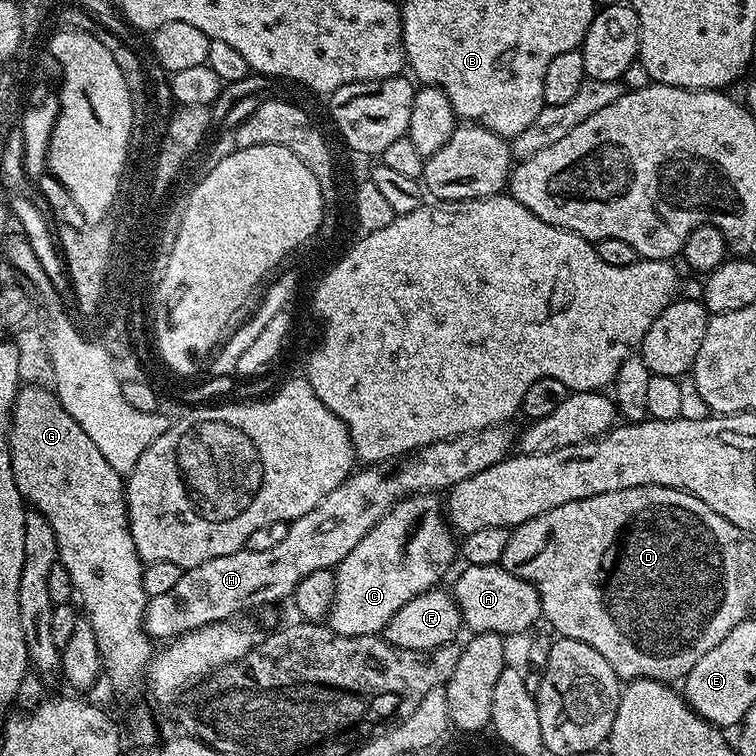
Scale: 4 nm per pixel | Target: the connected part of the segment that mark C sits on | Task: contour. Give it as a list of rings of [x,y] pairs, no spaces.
[[[430,492],[405,496],[396,501],[354,550],[336,565],[336,593],[326,617],[327,626],[340,637],[383,633],[390,618],[394,618],[410,598],[433,591],[439,585],[436,583],[447,574],[452,559],[457,556],[458,540],[442,511],[441,497]]]

